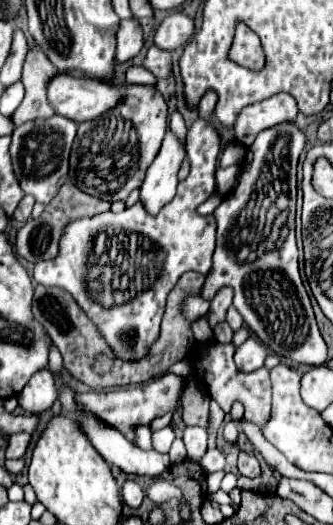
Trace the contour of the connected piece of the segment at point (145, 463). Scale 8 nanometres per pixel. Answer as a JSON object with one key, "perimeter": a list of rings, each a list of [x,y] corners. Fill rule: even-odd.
{"perimeter":[[[61,385],[59,401],[61,401],[61,405],[63,405],[61,413],[67,415],[67,417],[71,417],[71,419],[77,419],[77,421],[83,425],[83,431],[87,433],[91,445],[99,451],[99,455],[101,455],[109,465],[121,469],[121,471],[127,473],[127,475],[145,475],[145,477],[151,477],[151,479],[161,477],[163,471],[169,467],[169,457],[167,457],[167,455],[157,453],[157,451],[143,451],[143,449],[135,447],[133,443],[129,443],[129,441],[127,441],[127,439],[117,431],[117,429],[107,427],[105,423],[101,423],[101,421],[99,421],[97,417],[93,417],[93,415],[81,413],[81,411],[77,409],[77,405],[75,405],[75,393],[73,393],[69,387]]]}

